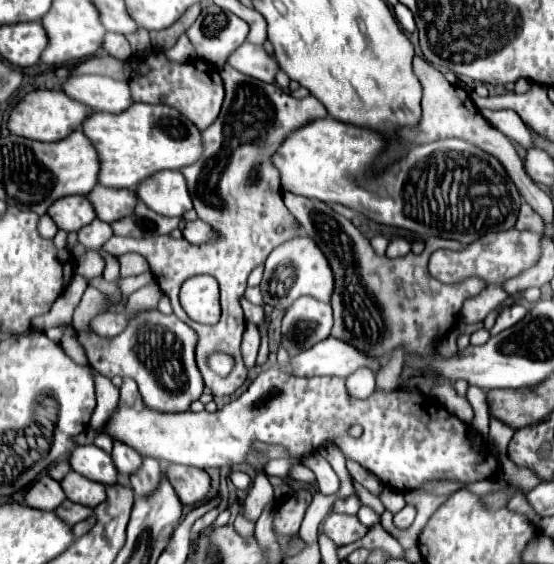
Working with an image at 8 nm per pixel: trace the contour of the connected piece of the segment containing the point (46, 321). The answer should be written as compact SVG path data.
M73 275L71 283L63 291L63 295L53 303L53 307L47 313L33 319L33 327L39 329L39 331L45 331L45 329L55 327L55 325L71 323L73 311L75 311L79 299L81 299L85 287L87 287L87 281L81 275Z

